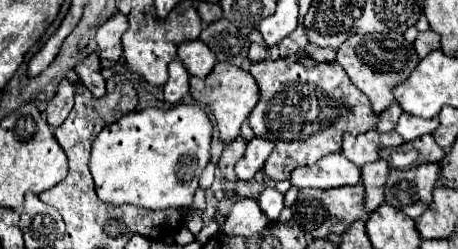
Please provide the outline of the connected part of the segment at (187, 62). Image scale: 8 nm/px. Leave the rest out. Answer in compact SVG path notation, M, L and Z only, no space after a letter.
M200 39L186 41L184 45L180 45L178 59L184 61L184 67L188 69L190 75L200 77L200 79L204 79L216 65L214 53Z

